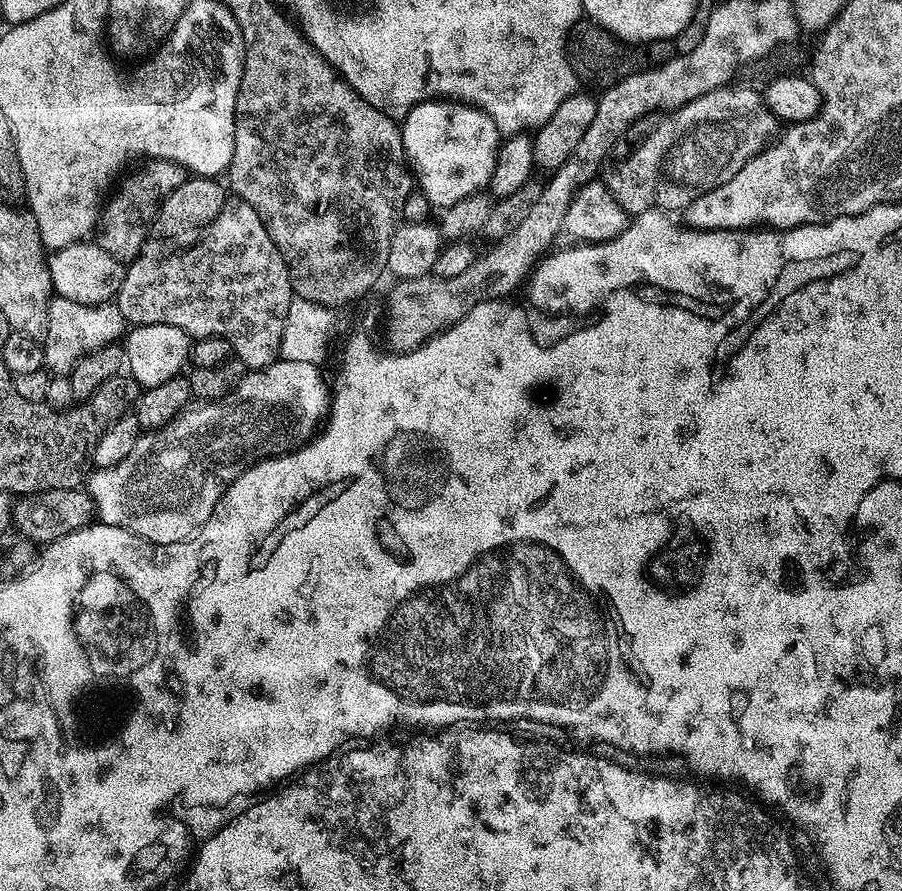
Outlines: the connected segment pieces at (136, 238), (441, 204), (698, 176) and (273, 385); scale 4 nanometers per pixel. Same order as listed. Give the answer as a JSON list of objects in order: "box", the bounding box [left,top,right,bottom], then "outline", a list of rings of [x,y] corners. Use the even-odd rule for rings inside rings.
[{"box":[94,158,186,262],"outline":[[[152,158],[141,164],[144,165],[137,172],[130,173],[121,182],[116,193],[113,191],[107,197],[94,232],[95,244],[122,262],[131,262],[139,256],[145,240],[149,239],[161,202],[186,179],[185,168],[173,160]]]},{"box":[400,98,502,210],"outline":[[[429,98],[416,104],[414,107],[407,109],[405,120],[402,120],[400,129],[400,137],[404,143],[404,158],[408,162],[408,167],[414,177],[415,183],[418,185],[419,191],[431,202],[433,209],[443,210],[454,206],[454,202],[462,202],[462,198],[470,198],[477,194],[483,193],[488,188],[490,178],[494,174],[494,166],[496,165],[496,151],[499,150],[502,143],[502,133],[496,128],[496,123],[492,121],[481,108],[473,108],[472,105],[463,102],[449,102],[444,98]]]},{"box":[603,87,778,214],"outline":[[[732,87],[715,88],[710,90],[710,94],[702,94],[702,98],[694,98],[681,108],[669,111],[663,117],[665,120],[625,160],[618,161],[608,173],[603,173],[603,183],[607,184],[625,212],[639,214],[656,209],[683,209],[695,196],[714,190],[734,178],[734,174],[738,174],[750,158],[768,147],[778,132],[776,115],[768,109],[759,91]]]},{"box":[86,358,330,544],"outline":[[[281,358],[275,360],[270,366],[257,368],[255,370],[245,371],[244,377],[238,382],[238,386],[230,394],[226,394],[220,400],[210,400],[197,403],[180,413],[172,423],[145,431],[134,442],[134,450],[118,462],[118,466],[109,468],[96,468],[95,471],[87,477],[86,489],[92,496],[95,504],[95,515],[99,523],[118,526],[130,530],[136,536],[141,536],[144,540],[149,540],[155,544],[173,544],[189,540],[191,536],[199,532],[201,526],[210,518],[216,503],[222,498],[222,494],[234,483],[242,473],[249,468],[251,464],[258,463],[259,460],[271,460],[274,456],[285,456],[287,452],[296,452],[301,446],[308,443],[317,435],[318,429],[325,423],[326,417],[330,411],[330,384],[324,381],[321,365],[311,364],[310,362],[294,362]]]}]

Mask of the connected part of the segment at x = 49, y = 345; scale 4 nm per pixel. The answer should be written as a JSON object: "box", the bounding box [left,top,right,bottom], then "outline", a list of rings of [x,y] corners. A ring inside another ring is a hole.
{"box":[44,295,126,376],"outline":[[[53,295],[48,303],[44,345],[44,368],[58,376],[68,376],[72,367],[91,352],[115,344],[125,335],[126,321],[122,310],[114,302],[106,304],[79,304],[70,298]]]}

